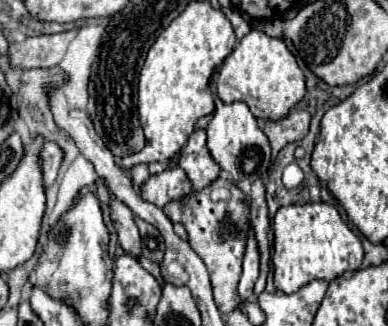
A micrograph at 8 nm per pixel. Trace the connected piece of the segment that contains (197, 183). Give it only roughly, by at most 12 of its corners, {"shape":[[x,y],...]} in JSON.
{"shape":[[194,131],[178,165],[194,191],[218,179],[220,167],[208,153],[206,131]]}

